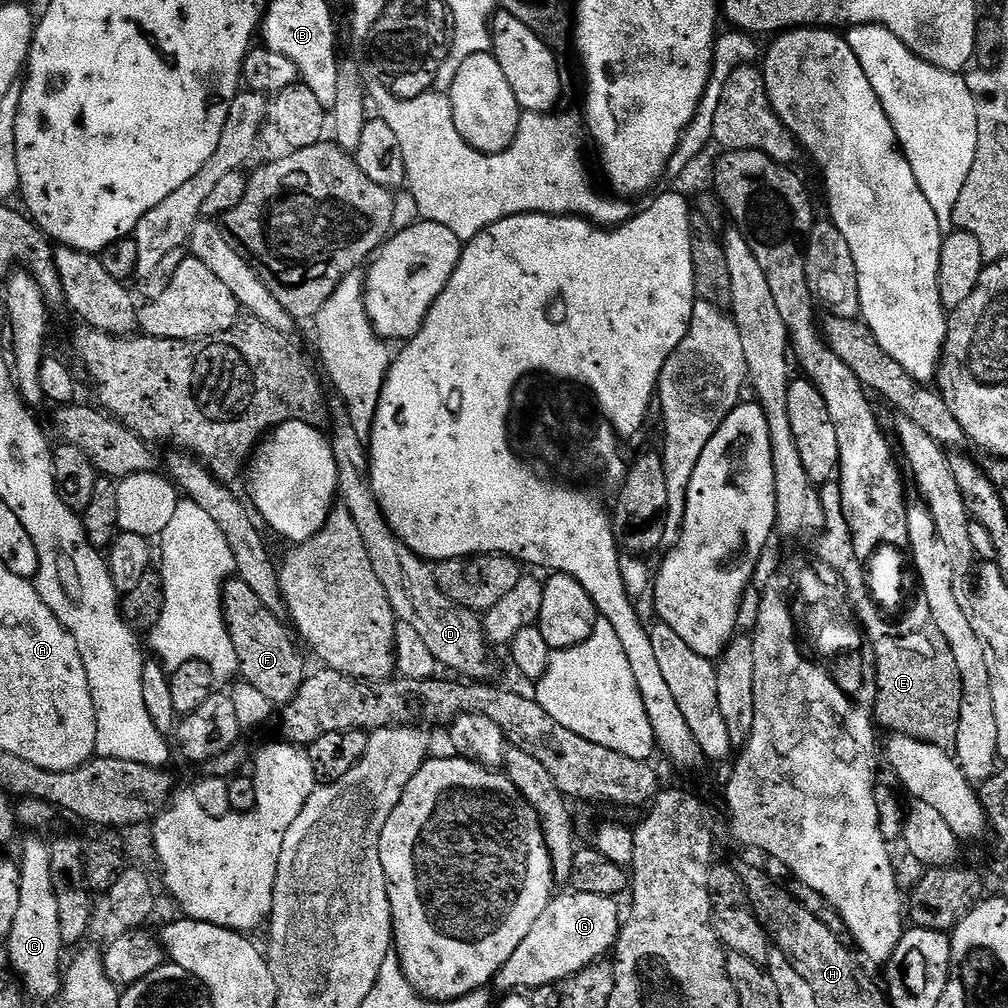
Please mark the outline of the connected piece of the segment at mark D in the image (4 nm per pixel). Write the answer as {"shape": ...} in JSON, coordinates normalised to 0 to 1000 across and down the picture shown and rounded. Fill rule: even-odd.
{"shape":[[[333,399],[333,402],[328,402],[328,425],[331,462],[335,462],[333,487],[336,499],[346,506],[359,530],[360,541],[376,576],[382,581],[383,593],[390,602],[392,614],[408,621],[418,631],[419,637],[423,637],[423,645],[431,649],[438,664],[449,663],[453,672],[468,677],[483,676],[487,672],[484,670],[488,667],[488,655],[484,652],[486,640],[484,632],[480,630],[477,612],[464,603],[454,601],[454,597],[446,597],[446,593],[435,585],[430,561],[418,552],[412,552],[387,526],[375,502],[375,494],[371,494],[363,438],[355,435],[355,427],[351,427],[351,419],[347,419],[344,401]]]}

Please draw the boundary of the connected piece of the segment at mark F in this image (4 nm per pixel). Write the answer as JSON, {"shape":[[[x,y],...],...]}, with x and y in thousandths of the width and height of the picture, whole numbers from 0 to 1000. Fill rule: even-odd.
{"shape":[[[227,573],[222,578],[220,602],[222,620],[226,623],[228,637],[232,637],[232,649],[236,649],[237,670],[242,671],[245,682],[257,685],[272,700],[287,698],[292,688],[296,688],[304,670],[302,651],[294,644],[295,636],[287,620],[260,601],[260,593],[237,573]]]}

